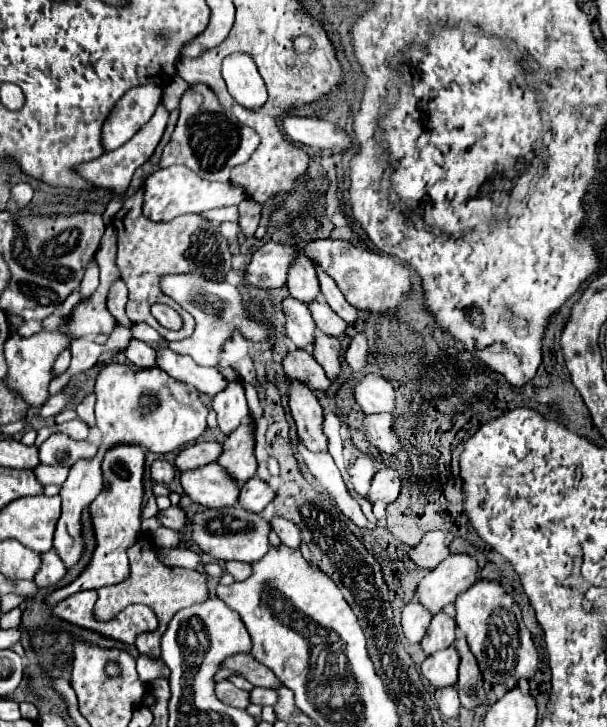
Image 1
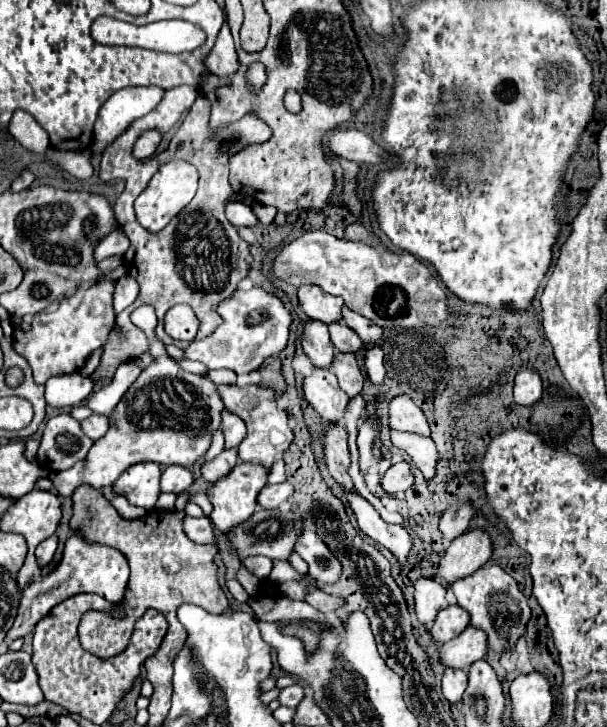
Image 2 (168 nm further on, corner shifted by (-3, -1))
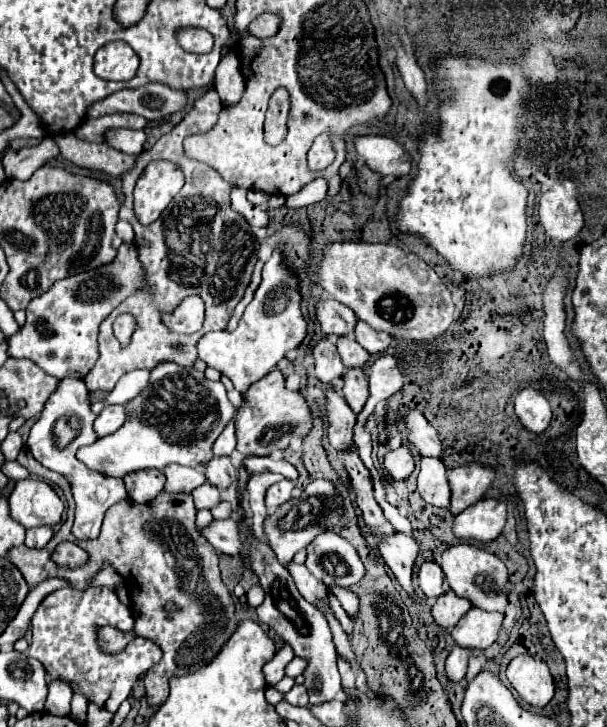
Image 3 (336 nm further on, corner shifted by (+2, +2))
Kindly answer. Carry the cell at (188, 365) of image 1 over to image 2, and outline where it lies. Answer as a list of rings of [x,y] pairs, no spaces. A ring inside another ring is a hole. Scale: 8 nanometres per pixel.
[[[255,383],[245,385],[245,387],[219,385],[219,389],[221,389],[221,399],[225,401],[225,407],[231,413],[235,413],[237,417],[241,417],[247,425],[247,437],[241,441],[241,445],[237,449],[241,461],[257,461],[265,467],[271,467],[275,455],[287,451],[293,441],[293,431],[289,427],[287,413],[277,407],[275,391],[269,387],[255,385]]]

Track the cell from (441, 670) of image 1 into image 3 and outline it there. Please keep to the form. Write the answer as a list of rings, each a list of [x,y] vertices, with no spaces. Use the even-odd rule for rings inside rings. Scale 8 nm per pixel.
[[[470,608],[452,628],[450,636],[456,646],[464,646],[466,650],[486,650],[498,638],[502,618],[504,616],[498,612]]]

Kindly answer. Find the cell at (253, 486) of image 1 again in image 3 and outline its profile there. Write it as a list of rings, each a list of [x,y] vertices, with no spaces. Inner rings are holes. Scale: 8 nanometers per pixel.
[[[282,480],[282,482],[276,482],[268,488],[268,494],[266,494],[266,506],[268,510],[276,510],[280,504],[288,502],[292,498],[292,488],[294,488],[294,482],[292,480]]]

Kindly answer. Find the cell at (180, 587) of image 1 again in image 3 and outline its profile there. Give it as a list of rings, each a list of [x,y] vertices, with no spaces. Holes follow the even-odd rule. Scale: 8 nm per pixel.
[[[28,448],[20,452],[18,462],[26,466],[30,474],[50,480],[64,490],[64,496],[68,500],[68,518],[58,530],[58,534],[54,534],[54,538],[42,550],[32,550],[24,544],[12,548],[8,552],[10,562],[24,574],[28,586],[38,584],[48,576],[60,576],[70,580],[71,588],[79,590],[89,587],[90,574],[100,570],[102,562],[110,562],[126,582],[130,594],[130,608],[134,616],[134,630],[132,634],[120,634],[120,630],[104,626],[98,638],[100,648],[106,654],[114,654],[122,650],[134,638],[134,634],[154,640],[162,648],[162,660],[156,666],[152,666],[152,670],[148,670],[148,674],[144,676],[144,684],[148,704],[162,706],[168,698],[168,680],[176,674],[190,674],[200,666],[208,664],[238,624],[238,620],[234,618],[232,594],[220,578],[218,554],[196,532],[192,496],[162,492],[148,504],[136,504],[130,500],[114,504],[106,512],[100,536],[96,540],[78,540],[78,546],[88,552],[86,564],[78,568],[62,568],[57,566],[56,562],[52,562],[52,552],[58,544],[76,540],[70,532],[74,520],[74,500],[70,492],[70,482],[62,474],[52,472],[44,468],[38,460],[34,460]],[[166,602],[178,604],[180,610],[170,614],[164,612]]]

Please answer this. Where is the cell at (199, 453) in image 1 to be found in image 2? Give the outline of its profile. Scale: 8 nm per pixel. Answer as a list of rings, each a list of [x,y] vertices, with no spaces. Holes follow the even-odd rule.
[[[229,449],[229,451],[223,451],[221,455],[217,455],[213,461],[205,463],[205,465],[201,467],[201,475],[203,475],[207,481],[215,483],[215,481],[223,479],[225,475],[229,475],[229,471],[231,471],[237,463],[239,463],[237,451],[235,451],[235,449]]]

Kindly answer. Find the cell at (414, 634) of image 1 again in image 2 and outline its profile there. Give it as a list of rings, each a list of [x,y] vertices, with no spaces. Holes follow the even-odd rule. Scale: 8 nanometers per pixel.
[[[421,577],[415,583],[415,611],[421,623],[429,625],[437,617],[439,609],[447,605],[445,595],[447,589],[431,577]]]

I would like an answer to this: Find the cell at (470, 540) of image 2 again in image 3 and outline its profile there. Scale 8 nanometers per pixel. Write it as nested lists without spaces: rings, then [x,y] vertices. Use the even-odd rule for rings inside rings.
[[[482,498],[454,518],[452,532],[466,544],[488,544],[496,540],[506,524],[506,504]]]

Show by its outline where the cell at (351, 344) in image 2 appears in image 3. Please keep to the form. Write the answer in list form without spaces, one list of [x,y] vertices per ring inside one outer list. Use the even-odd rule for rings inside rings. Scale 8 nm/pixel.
[[[352,336],[336,338],[336,348],[346,368],[362,368],[370,358],[370,354]]]

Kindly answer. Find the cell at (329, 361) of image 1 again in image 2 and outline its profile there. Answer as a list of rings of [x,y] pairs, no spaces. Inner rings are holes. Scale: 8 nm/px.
[[[337,353],[331,371],[337,375],[339,379],[339,387],[349,395],[349,397],[357,397],[363,389],[365,377],[357,365],[355,355],[351,353]]]

